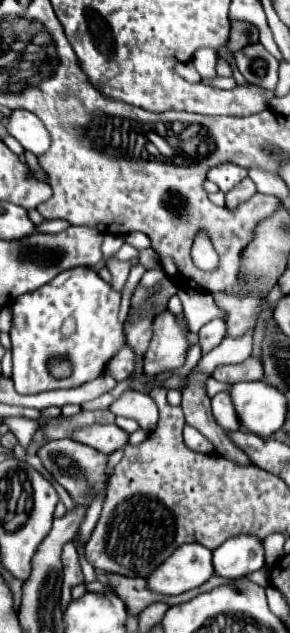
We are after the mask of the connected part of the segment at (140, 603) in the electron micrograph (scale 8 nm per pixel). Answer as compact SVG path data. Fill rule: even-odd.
M106 574L108 576L108 586L126 602L128 606L128 612L132 616L140 616L140 612L154 604L154 602L164 602L168 606L176 606L176 604L182 604L186 600L192 600L198 592L206 592L206 590L212 590L216 586L222 586L222 584L228 584L230 580L224 580L220 576L212 576L210 582L206 582L202 588L194 588L194 590L188 590L184 594L178 594L174 598L166 598L166 596L158 596L154 594L152 590L148 590L148 582L142 580L142 578L126 578L126 576L120 576L120 574Z

